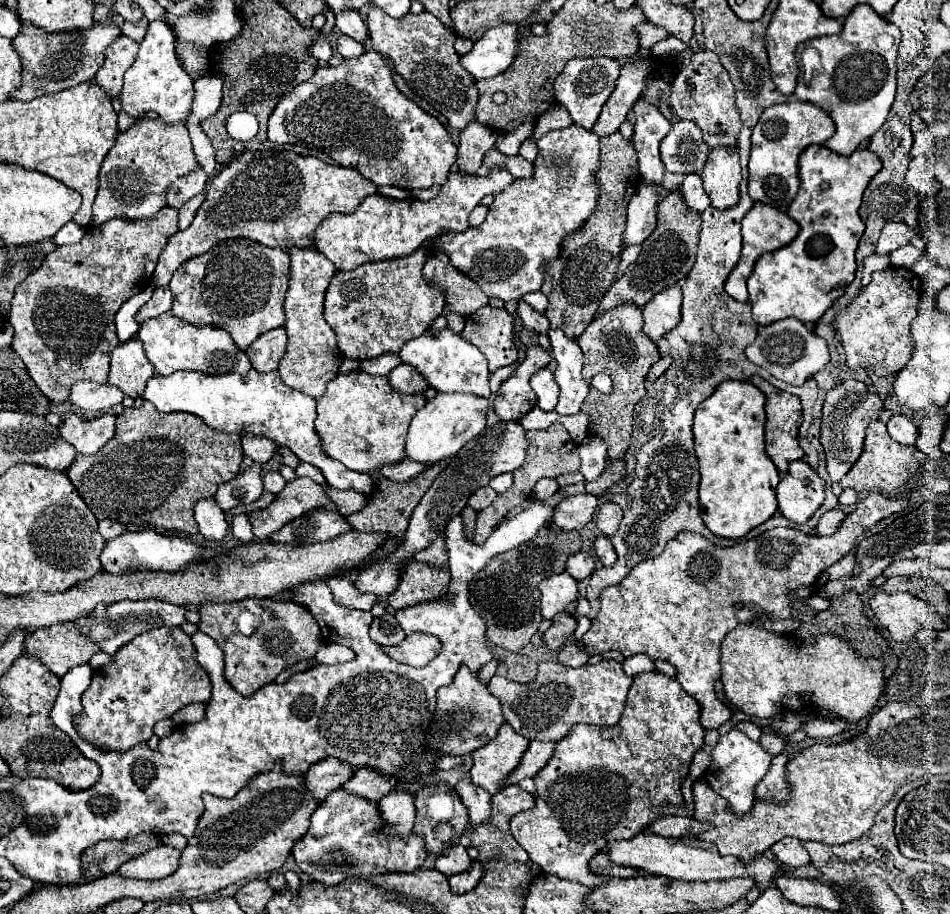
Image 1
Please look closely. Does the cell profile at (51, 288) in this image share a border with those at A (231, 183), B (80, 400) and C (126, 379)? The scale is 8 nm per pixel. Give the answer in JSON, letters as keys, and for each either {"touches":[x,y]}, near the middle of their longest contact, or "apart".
{"A":{"touches":[159,256]},"B":{"touches":[83,379]},"C":{"touches":[109,361]}}

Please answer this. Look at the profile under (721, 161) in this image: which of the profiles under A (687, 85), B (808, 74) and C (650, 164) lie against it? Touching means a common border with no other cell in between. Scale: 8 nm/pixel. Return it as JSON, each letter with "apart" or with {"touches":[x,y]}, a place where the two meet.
{"A":{"touches":[723,146]},"B":"apart","C":"apart"}

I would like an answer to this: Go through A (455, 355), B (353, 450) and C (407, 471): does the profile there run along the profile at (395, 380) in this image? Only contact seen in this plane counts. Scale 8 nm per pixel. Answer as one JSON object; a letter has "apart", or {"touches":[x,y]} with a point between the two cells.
{"A":{"touches":[417,372]},"B":{"touches":[400,392]},"C":"apart"}

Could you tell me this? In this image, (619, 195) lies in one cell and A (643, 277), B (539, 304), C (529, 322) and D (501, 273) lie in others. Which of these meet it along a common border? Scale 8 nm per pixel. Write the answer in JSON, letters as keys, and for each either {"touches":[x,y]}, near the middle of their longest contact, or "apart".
{"A":{"touches":[604,296]},"B":{"touches":[547,300]},"C":{"touches":[547,320]},"D":{"touches":[585,219]}}

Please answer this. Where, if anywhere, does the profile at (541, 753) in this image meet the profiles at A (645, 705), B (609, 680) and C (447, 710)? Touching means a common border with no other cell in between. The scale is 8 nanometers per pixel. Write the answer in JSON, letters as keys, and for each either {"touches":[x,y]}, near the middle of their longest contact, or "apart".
{"A":{"touches":[546,762]},"B":{"touches":[543,741]},"C":"apart"}

